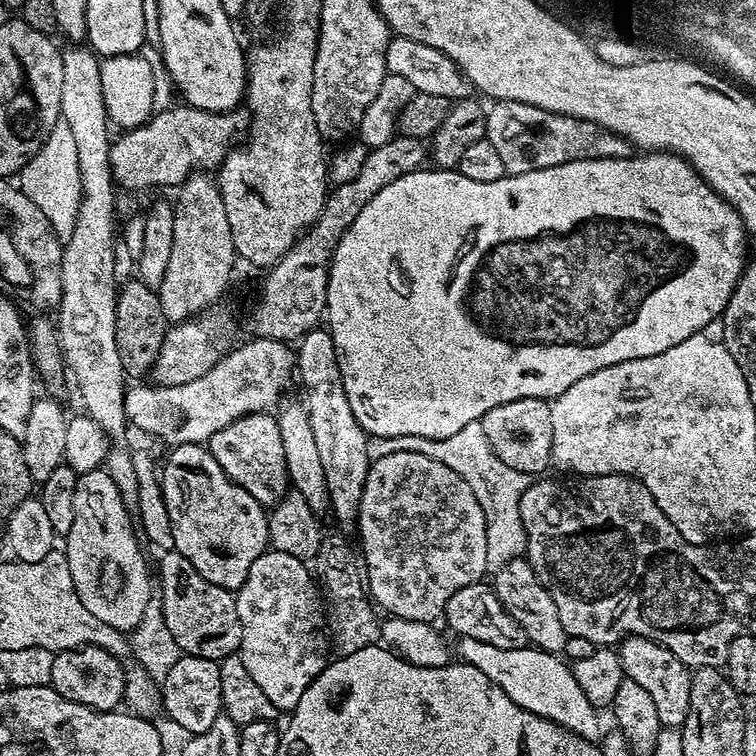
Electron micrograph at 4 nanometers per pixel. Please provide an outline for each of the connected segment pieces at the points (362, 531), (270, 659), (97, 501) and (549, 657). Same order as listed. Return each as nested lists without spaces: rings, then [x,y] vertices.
[[[399,451],[393,454],[386,454],[383,458],[371,461],[369,466],[369,474],[366,476],[365,489],[362,493],[360,506],[360,516],[357,518],[356,526],[358,529],[358,537],[360,536],[360,552],[364,555],[362,564],[366,570],[366,589],[371,601],[379,609],[383,608],[390,616],[402,617],[402,619],[435,623],[444,615],[444,608],[447,601],[452,595],[466,586],[474,585],[474,583],[482,582],[484,574],[489,571],[488,563],[488,527],[485,522],[485,515],[482,514],[482,508],[478,504],[478,500],[474,497],[474,492],[467,485],[466,480],[458,475],[450,467],[445,466],[442,462],[437,462],[428,455],[418,454],[417,451]]]
[[[265,550],[261,556],[254,558],[254,566],[250,566],[250,574],[246,574],[246,582],[242,582],[242,586],[235,589],[234,595],[236,597],[236,609],[238,610],[238,622],[242,622],[242,642],[238,653],[242,658],[242,666],[246,666],[250,678],[254,678],[254,682],[258,682],[259,688],[266,693],[266,698],[270,698],[270,702],[274,702],[277,713],[291,713],[292,709],[298,706],[298,698],[302,698],[302,694],[306,694],[310,682],[314,682],[314,678],[318,678],[318,674],[322,674],[322,670],[330,662],[329,635],[325,627],[325,611],[317,581],[310,571],[309,565],[303,560],[294,558],[294,554],[282,554],[281,552]]]
[[[99,466],[77,475],[74,526],[70,526],[66,537],[70,578],[78,598],[82,598],[82,606],[106,622],[106,626],[114,626],[125,634],[138,626],[146,604],[154,594],[154,576],[148,573],[140,542],[142,540],[134,527],[133,513],[124,503],[108,471]]]
[[[464,636],[456,642],[455,655],[463,663],[482,670],[482,674],[486,674],[490,682],[506,690],[509,698],[518,702],[522,710],[530,710],[530,714],[538,714],[585,740],[595,741],[601,735],[600,720],[596,717],[599,716],[598,709],[592,705],[590,698],[586,698],[586,694],[582,694],[578,678],[574,678],[571,667],[557,653],[543,652],[540,648],[531,646],[522,649],[496,649],[486,642]]]

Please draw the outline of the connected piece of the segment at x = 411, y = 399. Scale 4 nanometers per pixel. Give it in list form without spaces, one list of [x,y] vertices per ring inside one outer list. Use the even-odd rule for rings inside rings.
[[[645,151],[643,154],[633,154],[620,158],[594,158],[593,160],[575,160],[566,162],[562,166],[550,166],[542,170],[530,170],[526,174],[509,176],[505,174],[498,178],[498,182],[474,182],[474,178],[466,178],[458,170],[445,170],[435,166],[429,167],[429,172],[417,170],[408,172],[402,178],[390,182],[366,206],[362,206],[362,214],[354,218],[354,222],[348,228],[348,232],[340,239],[338,246],[332,255],[332,265],[328,267],[328,289],[326,290],[326,329],[332,336],[334,350],[337,351],[338,366],[341,370],[342,384],[345,387],[346,398],[349,399],[350,409],[355,418],[361,424],[361,428],[369,437],[381,436],[382,438],[394,438],[395,436],[417,436],[418,438],[430,438],[441,440],[450,438],[450,434],[458,434],[462,426],[470,426],[470,422],[481,420],[494,406],[514,402],[518,398],[538,398],[548,400],[574,386],[578,378],[592,376],[594,370],[603,368],[615,368],[618,362],[627,360],[649,360],[654,354],[662,354],[670,350],[670,346],[686,344],[691,336],[699,336],[704,326],[713,326],[723,317],[730,298],[737,291],[740,276],[746,270],[744,264],[744,240],[746,241],[746,229],[742,218],[736,212],[736,207],[720,195],[687,160],[674,152]]]

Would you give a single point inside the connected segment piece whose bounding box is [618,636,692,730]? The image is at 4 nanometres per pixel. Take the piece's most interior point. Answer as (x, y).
(667, 679)

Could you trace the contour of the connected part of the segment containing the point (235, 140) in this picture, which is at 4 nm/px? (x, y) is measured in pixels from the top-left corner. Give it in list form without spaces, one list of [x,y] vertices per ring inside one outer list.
[[[187,106],[165,107],[136,128],[111,141],[112,179],[128,192],[143,188],[175,189],[197,170],[216,170],[248,131],[250,113],[241,106],[230,112],[207,112]]]

